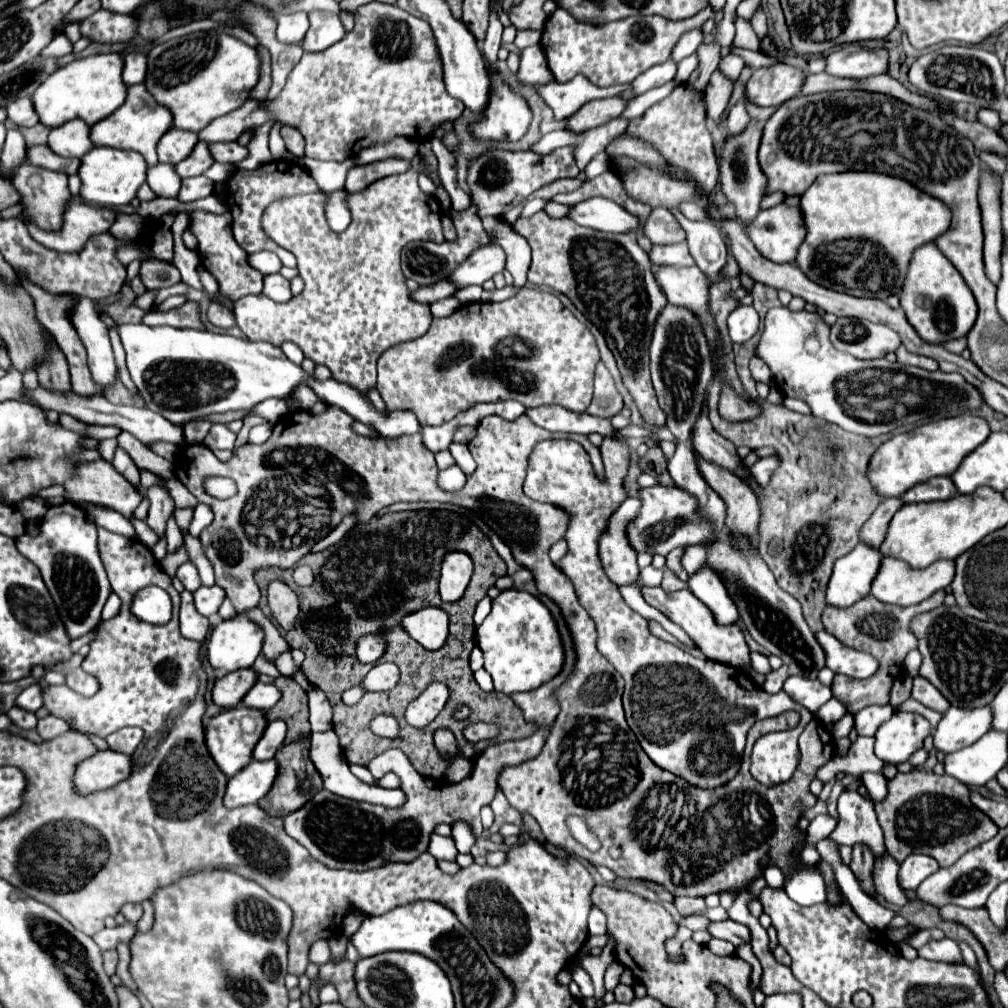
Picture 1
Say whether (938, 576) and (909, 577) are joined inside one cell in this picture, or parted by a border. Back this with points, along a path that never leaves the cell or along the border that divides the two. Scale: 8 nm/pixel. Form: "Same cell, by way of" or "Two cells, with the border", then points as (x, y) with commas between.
Same cell, by way of (924, 580)

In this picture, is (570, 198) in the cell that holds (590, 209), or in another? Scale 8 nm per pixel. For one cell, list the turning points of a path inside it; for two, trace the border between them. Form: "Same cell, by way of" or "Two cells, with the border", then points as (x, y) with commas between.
Two cells, with the border (570, 207), (579, 204), (579, 202), (589, 200), (589, 198), (603, 197), (614, 200), (625, 210), (631, 212), (631, 214), (640, 217), (643, 223)

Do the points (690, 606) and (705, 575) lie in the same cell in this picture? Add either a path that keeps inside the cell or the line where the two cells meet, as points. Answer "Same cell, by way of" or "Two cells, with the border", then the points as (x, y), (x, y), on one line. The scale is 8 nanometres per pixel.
Two cells, with the border (688, 589), (691, 589), (691, 592), (703, 604), (709, 607), (718, 623), (727, 625), (734, 624), (734, 621), (739, 621)

